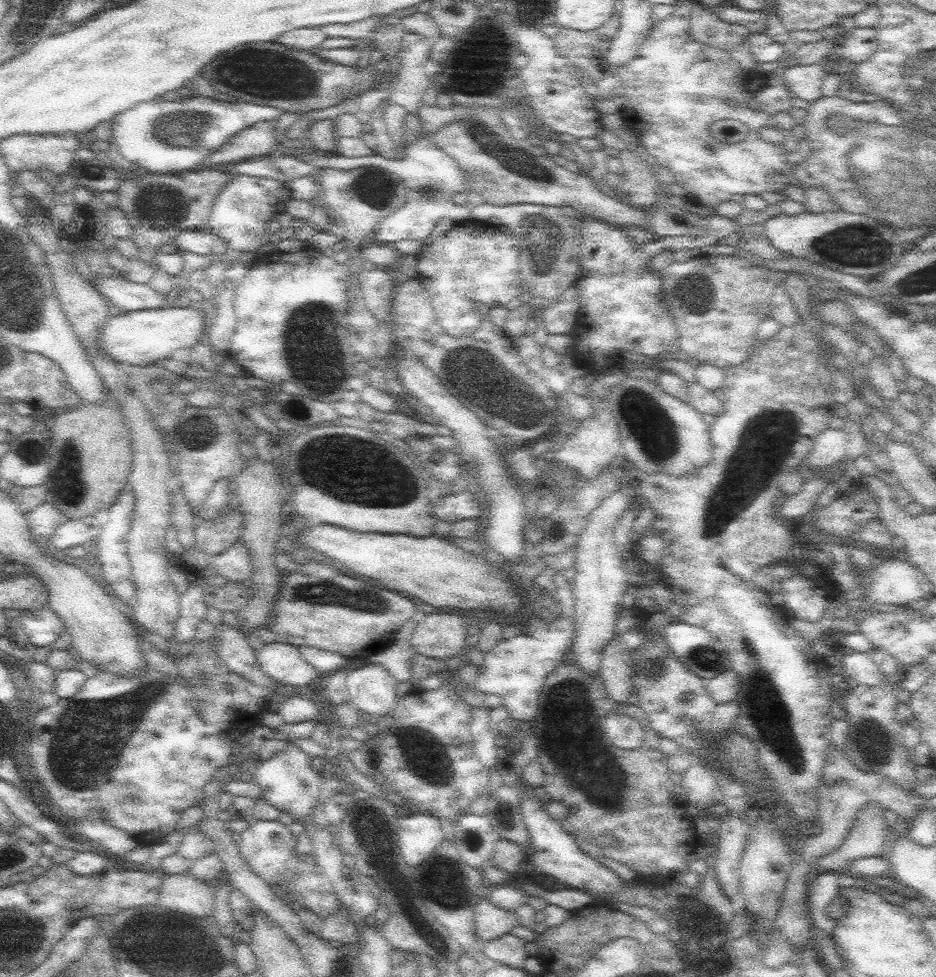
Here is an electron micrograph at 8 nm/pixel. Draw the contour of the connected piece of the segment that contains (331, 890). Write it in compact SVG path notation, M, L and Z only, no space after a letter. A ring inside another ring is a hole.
M250 820L250 827L242 831L237 839L244 862L247 862L250 868L273 888L278 898L287 904L288 902L299 902L301 906L305 906L317 916L339 913L341 900L335 893L335 888L328 875L317 863L315 851L310 854L297 855L295 853L297 837L292 835L288 825L278 820Z

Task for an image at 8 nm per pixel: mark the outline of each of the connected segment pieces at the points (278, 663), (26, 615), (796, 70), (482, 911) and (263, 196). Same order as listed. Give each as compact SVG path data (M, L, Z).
M265 642L257 652L257 661L269 677L290 688L302 689L316 678L324 678L313 664L304 660L299 646L287 642Z
M52 608L20 611L22 626L26 629L29 639L37 648L53 644L66 632L63 618Z
M824 62L795 65L785 70L785 83L796 97L803 98L813 103L822 97L822 82L828 72L825 69Z
M488 898L482 899L476 905L475 912L476 935L480 938L475 951L482 949L483 944L489 941L509 934L515 926L518 926L518 917L514 911L504 910Z
M243 174L233 175L216 197L207 229L223 236L229 242L229 248L254 252L274 238L271 233L275 228L276 218L286 212L292 199L291 188L284 181Z

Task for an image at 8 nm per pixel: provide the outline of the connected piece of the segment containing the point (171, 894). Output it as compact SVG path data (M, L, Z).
M191 872L168 874L159 889L157 903L164 908L190 914L194 918L212 916L218 908L216 887L198 880Z

